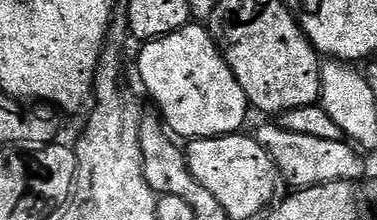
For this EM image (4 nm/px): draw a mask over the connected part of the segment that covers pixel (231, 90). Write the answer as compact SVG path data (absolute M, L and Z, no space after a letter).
M199 22L186 24L173 34L146 41L139 52L139 76L144 90L159 107L162 123L176 137L187 136L188 141L238 133L249 113L247 96L231 73L220 45L203 28Z

